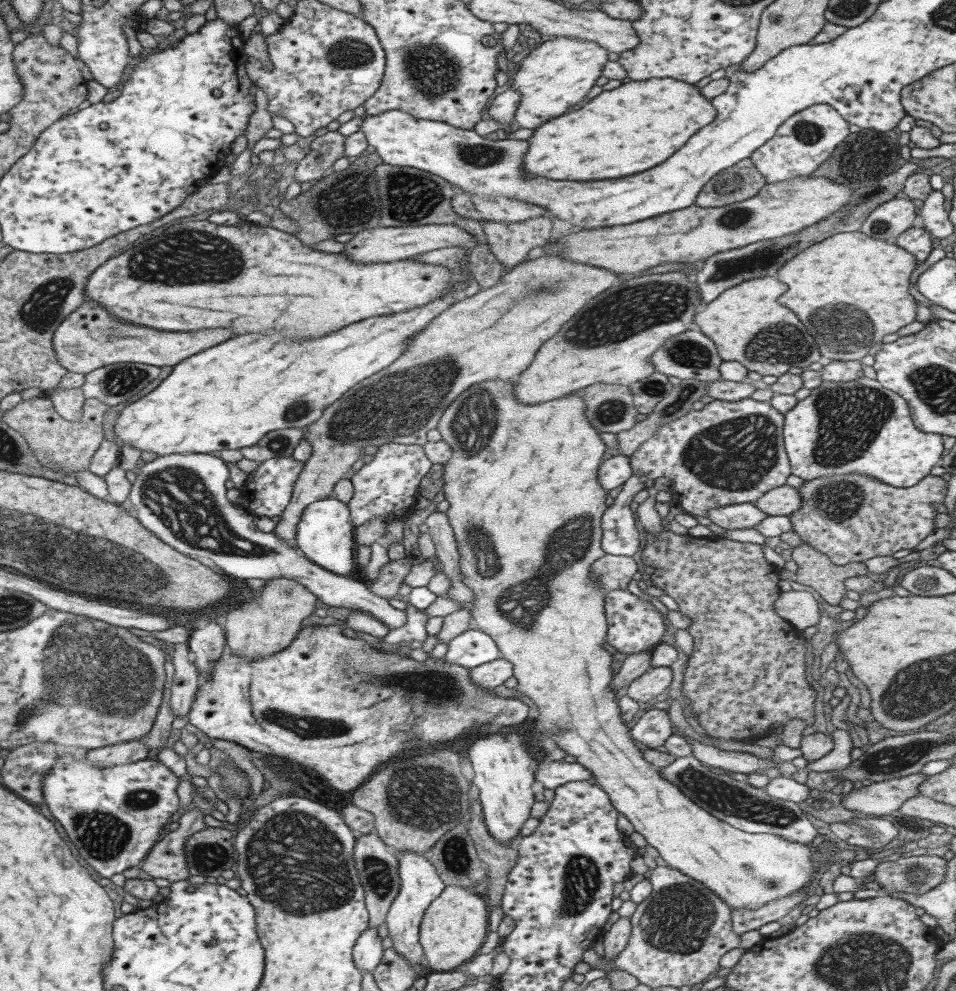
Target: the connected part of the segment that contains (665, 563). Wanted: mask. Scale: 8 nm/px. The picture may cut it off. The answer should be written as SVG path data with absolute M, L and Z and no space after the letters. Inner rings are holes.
M668 528L662 530L658 536L647 532L646 540L645 548L640 551L640 554L642 554L642 563L656 570L652 575L652 583L654 583L654 586L666 591L676 601L679 611L693 621L692 625L686 629L694 638L694 647L693 652L688 656L688 665L684 670L682 685L684 695L688 696L692 701L690 710L692 710L694 718L697 718L699 724L706 730L705 734L710 736L710 738L719 738L721 740L746 741L769 734L772 731L772 724L776 724L776 722L786 724L786 722L790 722L792 719L800 719L806 726L813 723L816 692L808 680L806 680L806 640L801 640L799 630L786 620L783 620L776 612L775 603L781 594L779 588L779 569L775 568L764 558L762 545L742 543L727 539L724 536L695 538L689 534L678 535Z

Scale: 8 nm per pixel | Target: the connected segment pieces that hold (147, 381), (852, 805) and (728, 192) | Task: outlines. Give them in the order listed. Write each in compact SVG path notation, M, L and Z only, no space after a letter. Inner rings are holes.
M116 363L93 370L86 374L81 389L85 398L96 398L104 404L116 406L124 402L136 402L148 395L172 372L172 367L155 367L140 363Z
M921 772L888 780L886 782L872 782L860 789L852 788L848 794L842 794L841 802L845 808L857 810L870 816L888 815L900 810L902 803L920 794L918 785L928 775Z
M750 157L745 158L714 175L698 193L695 205L703 208L733 205L756 196L766 183Z

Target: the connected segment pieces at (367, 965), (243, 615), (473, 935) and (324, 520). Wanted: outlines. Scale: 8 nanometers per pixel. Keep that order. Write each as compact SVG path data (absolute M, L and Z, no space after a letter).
M368 927L354 945L353 957L356 967L362 974L366 971L373 973L374 967L380 963L384 948L382 947L382 937L378 934L376 927Z
M274 577L254 598L244 600L226 614L226 649L244 657L268 657L288 647L302 629L302 621L311 616L318 598L296 580Z
M446 885L440 896L424 911L420 925L419 941L427 972L451 971L476 956L490 931L489 912L484 894L473 894L467 888Z
M328 497L304 508L302 518L298 522L296 532L296 546L311 560L314 565L320 566L337 576L353 577L358 564L356 559L356 546L354 544L355 528L351 523L351 514L348 504L336 498Z

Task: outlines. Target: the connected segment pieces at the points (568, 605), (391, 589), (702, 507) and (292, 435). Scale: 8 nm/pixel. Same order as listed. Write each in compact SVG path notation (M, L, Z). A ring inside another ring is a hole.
M515 378L508 380L486 380L472 385L470 388L460 393L448 408L439 417L437 429L441 432L442 439L447 442L452 448L452 455L446 464L444 464L444 480L445 498L448 500L450 507L446 514L449 523L451 524L454 538L458 547L458 553L461 555L460 567L461 574L464 576L464 585L472 590L474 603L470 606L470 616L473 623L473 628L483 631L496 641L501 656L508 662L512 662L514 666L513 676L517 678L518 686L516 691L526 695L538 708L538 717L534 719L535 728L540 732L548 734L551 741L558 748L562 748L564 752L574 756L576 762L588 768L592 772L592 776L596 778L595 783L601 787L610 797L612 806L620 814L624 814L633 824L635 832L640 833L650 846L654 846L666 862L668 867L679 870L681 873L700 881L706 885L708 889L712 889L718 894L724 903L728 903L731 911L734 909L758 909L768 902L774 901L776 898L787 897L795 893L798 889L806 887L808 881L812 881L814 871L818 871L822 863L830 861L831 864L838 862L840 866L852 864L854 860L860 858L854 850L820 850L820 848L812 848L812 844L804 844L802 842L788 842L773 836L772 834L749 834L744 833L726 822L718 820L712 813L704 810L695 802L692 802L688 796L684 795L676 785L670 783L668 779L660 775L657 767L646 761L642 755L642 749L634 745L634 737L628 730L628 725L622 718L619 701L616 700L615 690L612 688L612 680L614 678L614 657L612 653L604 648L608 633L608 624L605 616L605 592L601 590L601 582L597 582L597 578L591 576L593 565L605 556L604 549L601 547L601 536L603 530L601 528L601 518L604 511L609 507L606 505L608 491L598 482L598 468L604 462L604 452L606 452L606 444L600 437L600 431L594 428L592 423L588 422L588 417L584 413L584 397L580 395L580 391L570 393L569 395L557 398L551 401L546 401L540 404L520 404L514 394ZM566 524L572 524L574 528L564 530Z
M407 559L389 560L379 572L379 577L369 588L373 594L390 600L398 596L399 587L411 572L413 564Z
M752 397L744 398L736 402L726 402L714 399L712 402L704 404L701 410L692 409L688 414L684 414L678 420L666 422L656 434L652 434L636 452L630 454L630 467L632 467L632 474L640 473L646 480L656 480L660 476L666 476L671 480L671 493L673 502L680 505L684 512L688 514L695 514L698 516L706 516L708 509L718 508L726 505L753 503L758 500L762 495L766 494L769 490L778 488L779 486L786 485L786 478L791 474L790 461L785 451L785 444L783 434L784 415L778 412L771 405L771 401L760 402L754 400Z
M281 428L272 430L256 444L240 448L244 458L255 460L258 463L270 460L270 458L288 457L294 452L294 448L303 438L301 428Z

